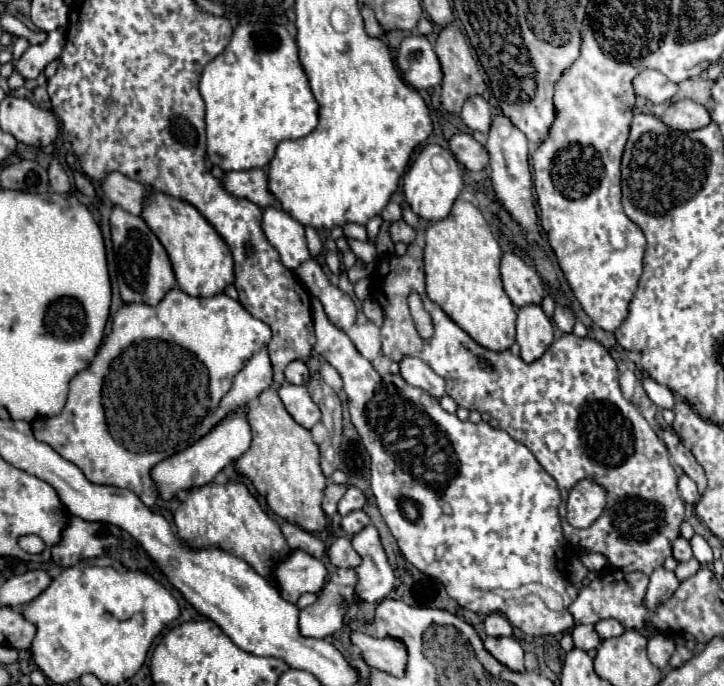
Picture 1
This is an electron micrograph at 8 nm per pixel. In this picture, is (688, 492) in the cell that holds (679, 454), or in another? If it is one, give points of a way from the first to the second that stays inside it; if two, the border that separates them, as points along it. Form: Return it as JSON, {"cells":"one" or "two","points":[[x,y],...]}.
{"cells":"two","points":[[681,473],[687,474],[689,477],[691,477],[691,479],[693,479],[693,481],[695,481],[698,487],[698,494],[700,496]]}

